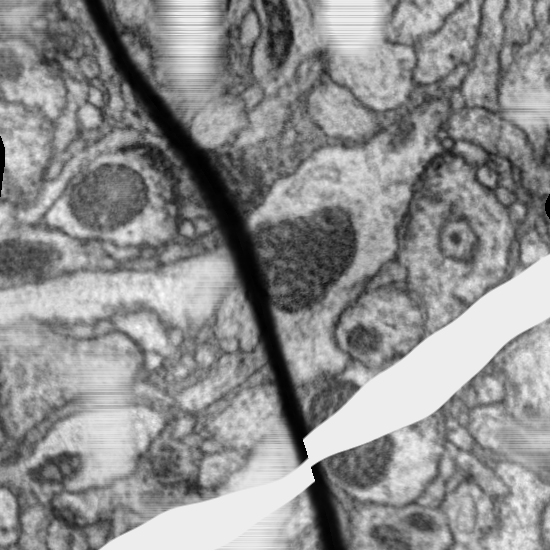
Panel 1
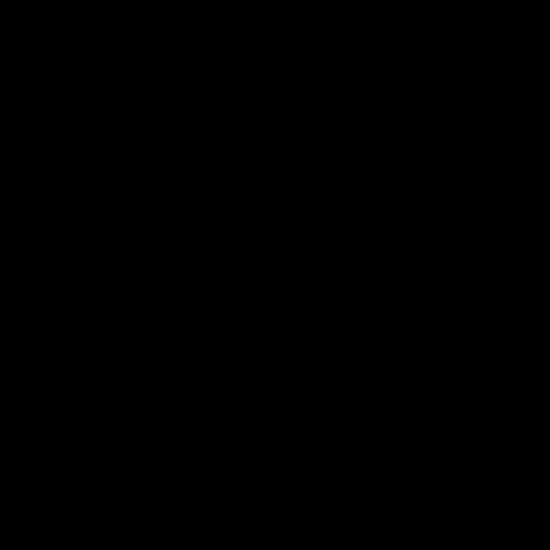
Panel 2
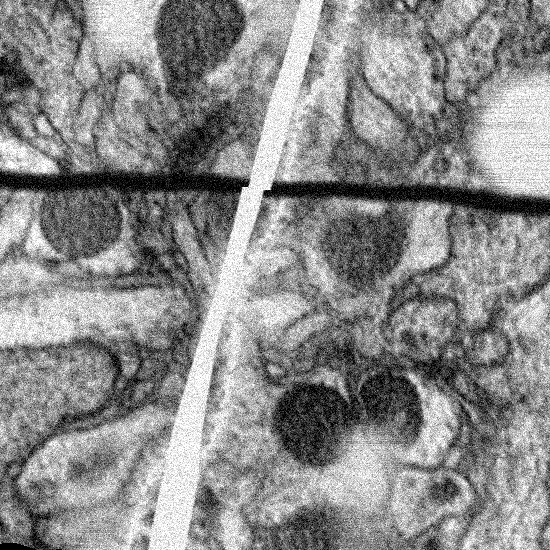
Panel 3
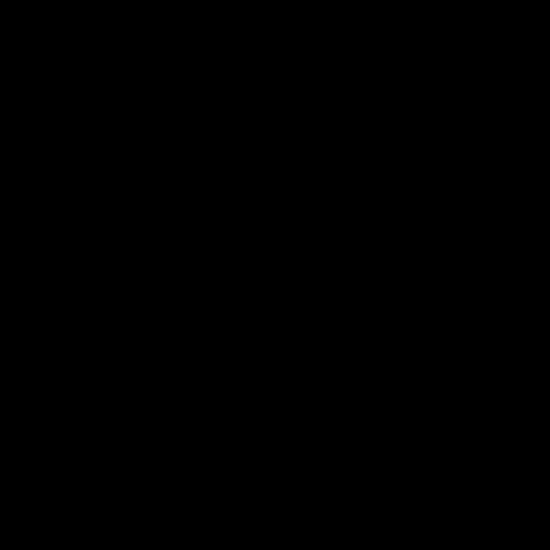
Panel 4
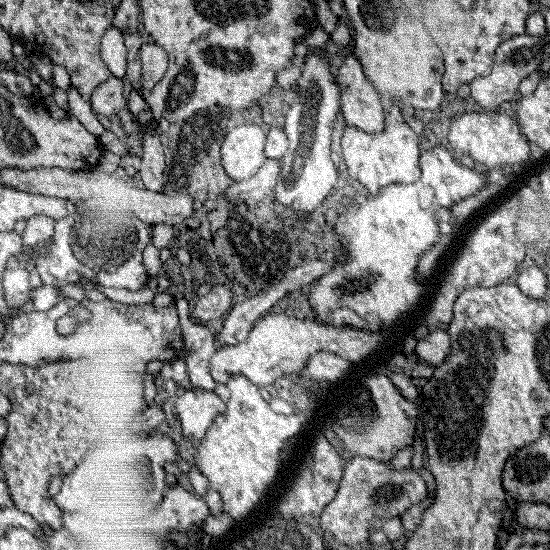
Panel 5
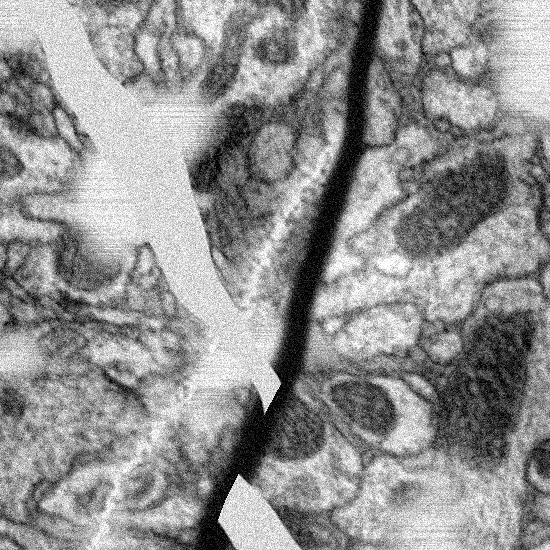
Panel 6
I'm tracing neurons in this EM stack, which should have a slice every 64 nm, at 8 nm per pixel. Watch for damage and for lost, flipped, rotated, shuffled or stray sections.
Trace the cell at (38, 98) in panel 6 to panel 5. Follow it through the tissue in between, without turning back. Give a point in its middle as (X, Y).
(61, 76)

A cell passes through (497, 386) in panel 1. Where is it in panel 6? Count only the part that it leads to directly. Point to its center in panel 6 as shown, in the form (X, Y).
(445, 346)

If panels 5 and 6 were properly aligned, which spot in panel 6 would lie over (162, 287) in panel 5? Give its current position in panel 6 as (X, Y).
(157, 308)

